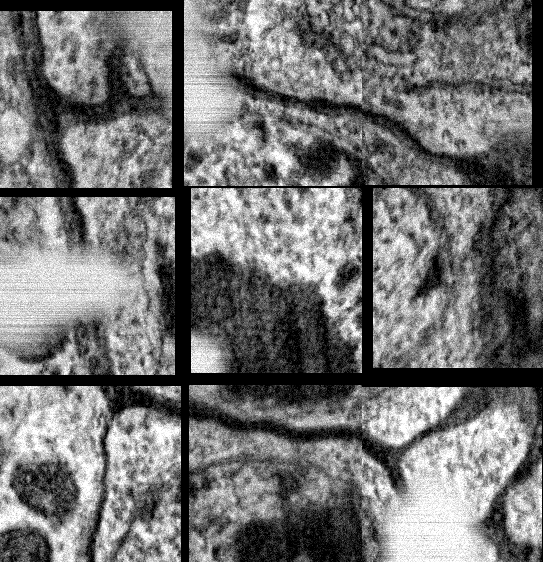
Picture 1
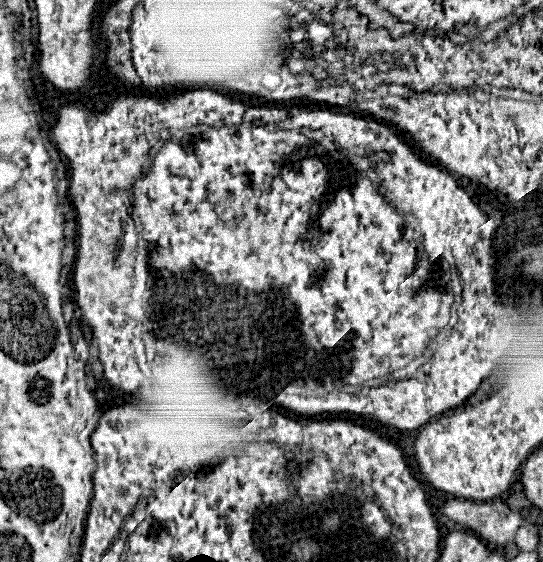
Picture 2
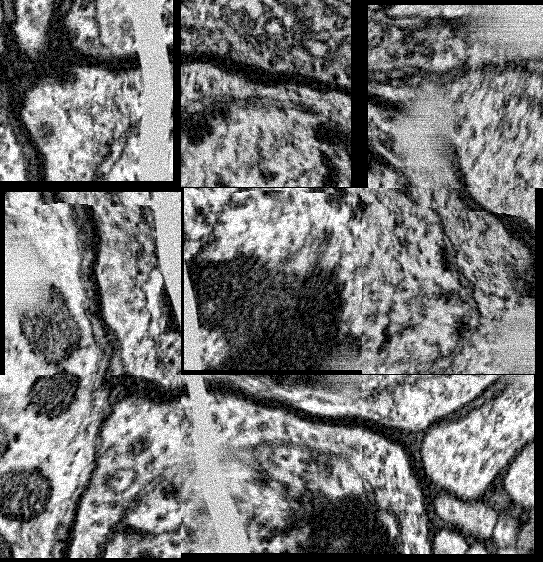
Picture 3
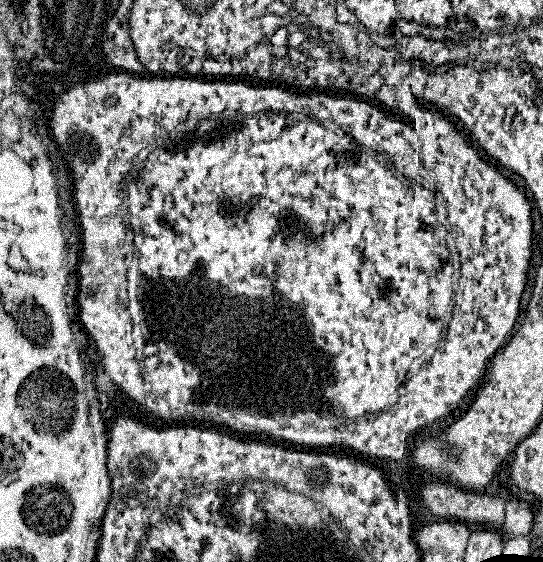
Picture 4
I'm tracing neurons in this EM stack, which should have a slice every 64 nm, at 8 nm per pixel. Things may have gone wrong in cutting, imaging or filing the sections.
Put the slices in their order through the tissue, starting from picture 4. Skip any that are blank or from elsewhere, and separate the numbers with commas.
4, 3, 2, 1

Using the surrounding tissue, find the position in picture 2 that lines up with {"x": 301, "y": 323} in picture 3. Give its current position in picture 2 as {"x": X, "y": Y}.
{"x": 266, "y": 340}

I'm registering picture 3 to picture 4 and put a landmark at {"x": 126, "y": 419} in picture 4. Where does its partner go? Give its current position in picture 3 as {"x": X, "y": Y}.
{"x": 127, "y": 403}

